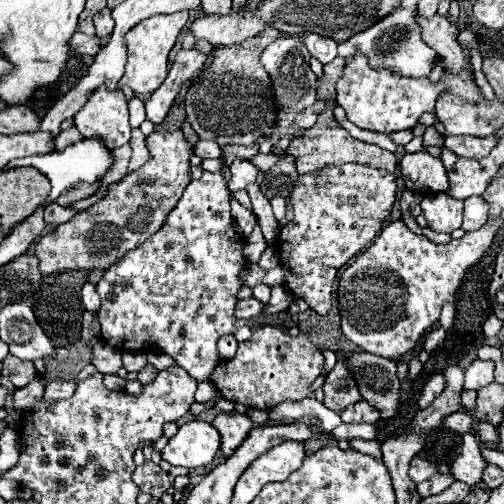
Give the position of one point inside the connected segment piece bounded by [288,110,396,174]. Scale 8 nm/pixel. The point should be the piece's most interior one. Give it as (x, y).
(327, 144)

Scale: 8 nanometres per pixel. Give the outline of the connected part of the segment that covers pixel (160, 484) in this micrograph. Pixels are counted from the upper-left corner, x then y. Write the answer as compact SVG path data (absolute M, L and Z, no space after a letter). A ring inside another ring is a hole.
M146 460L144 464L136 466L132 480L138 484L138 488L146 494L150 494L152 498L162 498L168 488L172 486L170 482L170 474L164 472L158 464L154 464L152 460Z

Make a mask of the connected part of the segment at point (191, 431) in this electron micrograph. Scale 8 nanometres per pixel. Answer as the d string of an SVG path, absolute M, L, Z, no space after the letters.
M186 422L178 428L176 436L168 440L168 446L162 450L162 460L186 468L208 466L220 450L220 440L220 432L210 422Z

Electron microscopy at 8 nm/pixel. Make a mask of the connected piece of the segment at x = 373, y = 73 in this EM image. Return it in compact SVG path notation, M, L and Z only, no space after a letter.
M356 56L348 60L342 78L336 82L336 102L346 110L350 122L358 128L376 130L376 132L396 132L396 130L410 130L418 122L422 112L432 112L434 102L438 100L442 90L450 90L464 100L478 100L480 90L470 80L468 72L460 76L448 76L438 84L430 84L430 80L416 80L416 78L400 78L390 74L388 70L372 70L364 56Z

